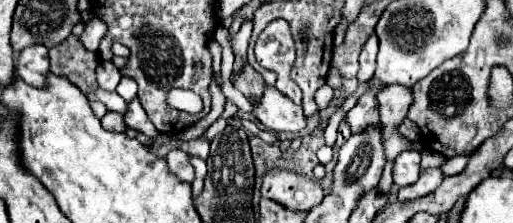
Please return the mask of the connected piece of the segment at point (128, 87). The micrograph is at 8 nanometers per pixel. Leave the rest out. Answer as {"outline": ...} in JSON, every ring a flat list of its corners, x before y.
{"outline":[[127,76,121,77,116,92,123,97,127,104,137,95,137,91,138,85,133,79]]}

